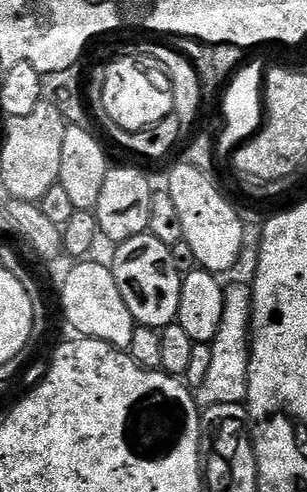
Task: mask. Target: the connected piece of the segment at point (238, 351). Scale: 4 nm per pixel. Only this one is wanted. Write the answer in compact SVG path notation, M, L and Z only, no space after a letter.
M237 283L234 285L234 287L231 287L231 285L225 287L225 308L223 309L223 321L219 325L219 333L216 335L216 337L213 338L212 341L212 349L213 352L211 353L211 369L207 369L207 377L203 381L203 385L201 387L196 388L195 395L198 400L206 408L209 407L229 407L232 405L232 403L241 403L244 404L246 400L249 398L249 348L251 346L251 316L253 313L253 293L252 290L248 286L245 287L241 283Z

